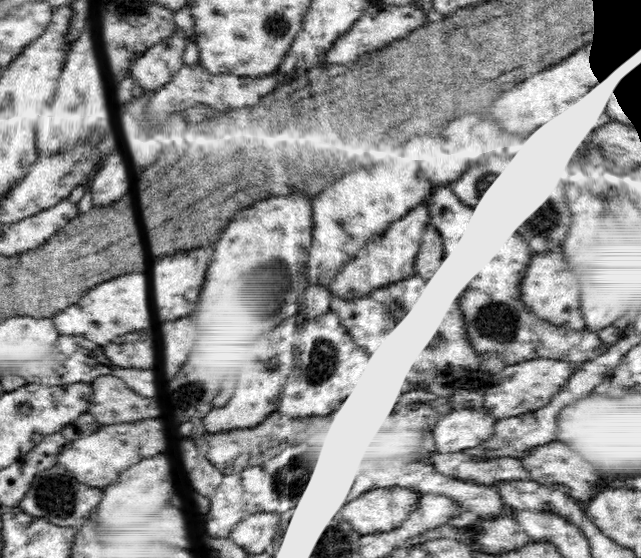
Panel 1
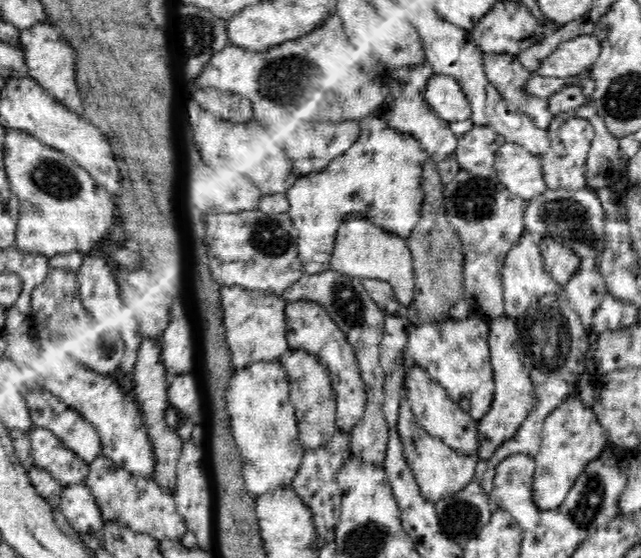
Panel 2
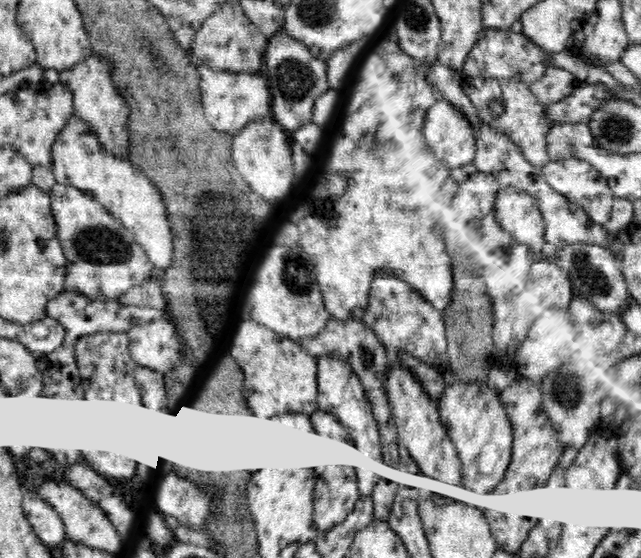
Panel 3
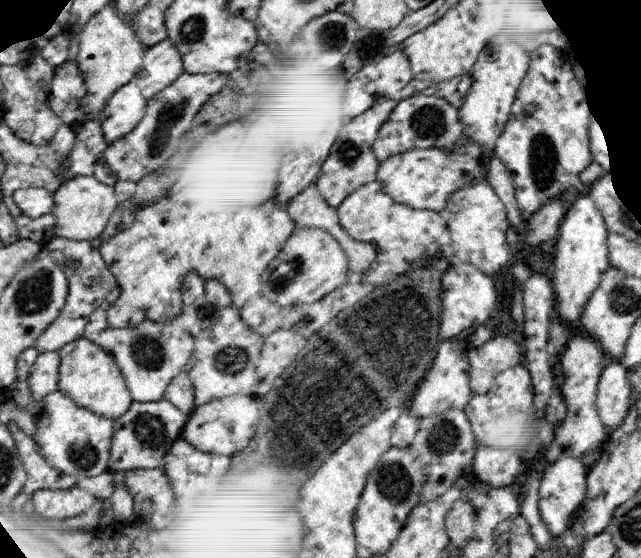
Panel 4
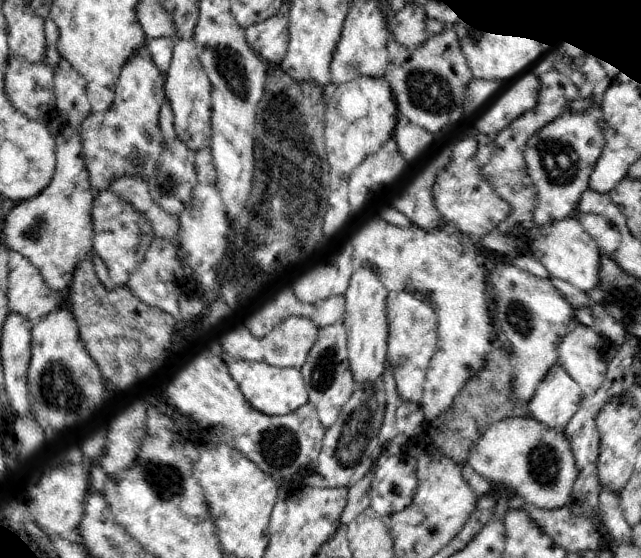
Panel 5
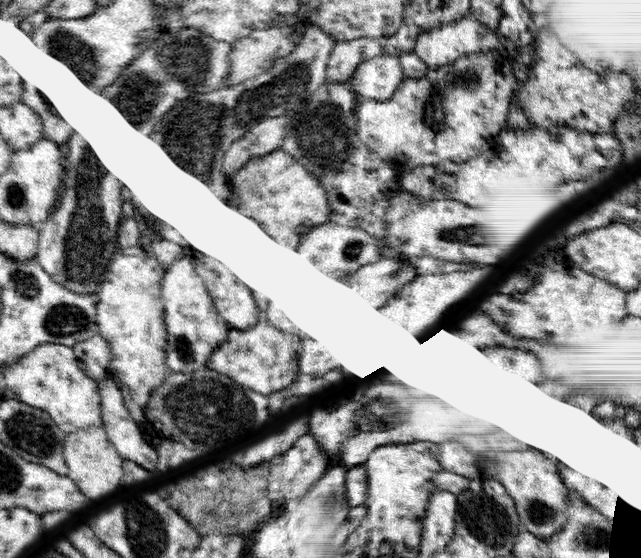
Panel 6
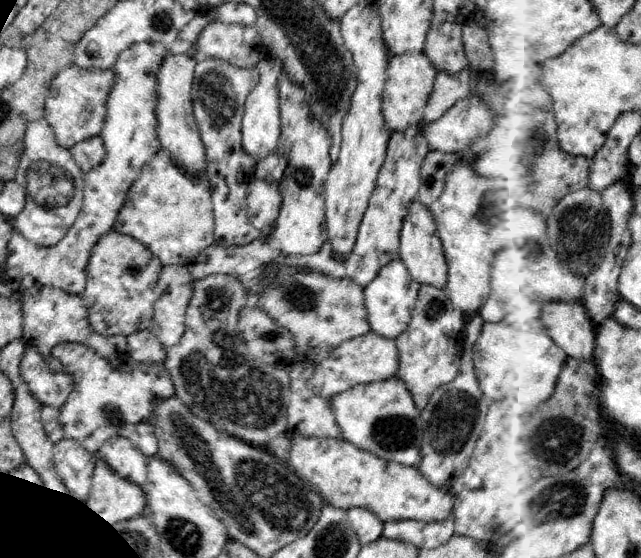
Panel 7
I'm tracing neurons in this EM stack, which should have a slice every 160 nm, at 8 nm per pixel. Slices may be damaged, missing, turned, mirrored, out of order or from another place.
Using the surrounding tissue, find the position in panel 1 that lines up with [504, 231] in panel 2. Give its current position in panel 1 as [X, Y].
[281, 501]

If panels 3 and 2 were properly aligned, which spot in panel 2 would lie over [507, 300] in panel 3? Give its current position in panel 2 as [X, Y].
[485, 240]

